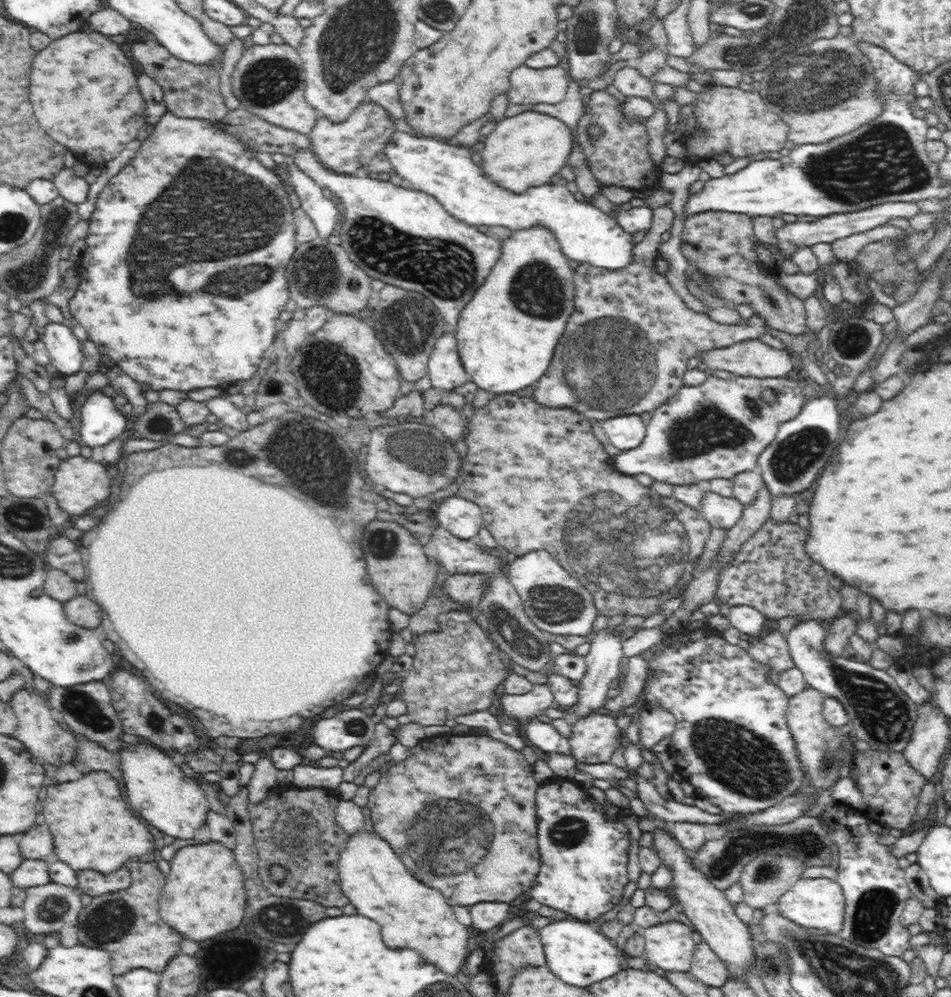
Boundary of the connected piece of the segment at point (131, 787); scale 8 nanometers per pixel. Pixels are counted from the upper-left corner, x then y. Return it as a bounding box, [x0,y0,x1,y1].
[119,745,210,840]

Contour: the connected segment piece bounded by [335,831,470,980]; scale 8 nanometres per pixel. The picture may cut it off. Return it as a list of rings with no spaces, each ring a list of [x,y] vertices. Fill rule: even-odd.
[[[365,831],[350,836],[335,871],[340,874],[342,893],[356,907],[358,915],[376,920],[388,948],[414,948],[426,963],[437,965],[453,980],[458,972],[466,972],[470,953],[468,927],[456,919],[453,908],[439,890],[429,889],[409,873],[389,842]]]

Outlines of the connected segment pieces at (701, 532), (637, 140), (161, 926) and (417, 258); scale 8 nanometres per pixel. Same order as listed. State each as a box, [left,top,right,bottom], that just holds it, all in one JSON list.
[[454,392,710,618],[572,90,659,191],[77,862,182,975],[289,148,502,325]]

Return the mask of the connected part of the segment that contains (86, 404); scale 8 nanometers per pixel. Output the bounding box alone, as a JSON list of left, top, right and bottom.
[80,386,130,448]

